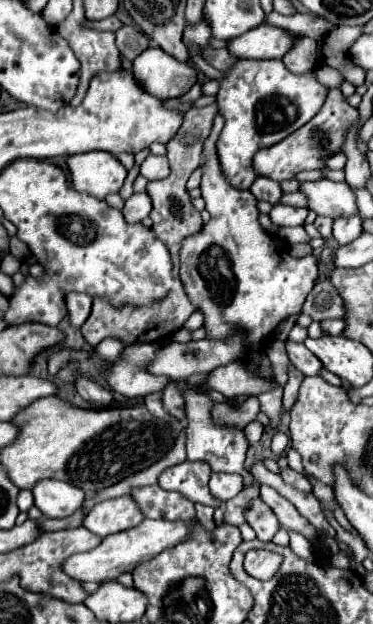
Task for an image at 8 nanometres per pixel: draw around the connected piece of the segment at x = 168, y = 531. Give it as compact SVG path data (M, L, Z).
M145 519L141 525L137 525L133 529L127 529L127 531L113 533L113 535L105 537L91 551L71 555L61 567L75 581L101 583L101 581L107 581L107 579L117 579L121 573L133 571L137 565L153 559L163 549L167 549L171 545L177 545L179 541L185 541L187 535L189 535L189 525L183 523L183 521L151 521L151 519Z

